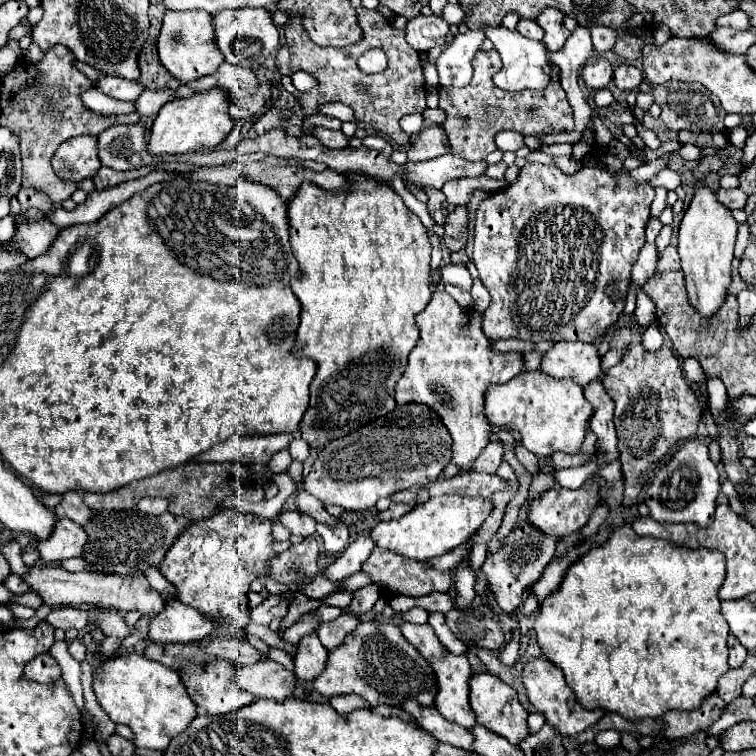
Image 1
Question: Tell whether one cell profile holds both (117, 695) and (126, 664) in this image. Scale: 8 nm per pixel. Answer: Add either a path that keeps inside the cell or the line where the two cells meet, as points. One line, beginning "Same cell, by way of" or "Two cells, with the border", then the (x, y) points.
Same cell, by way of (131, 680)

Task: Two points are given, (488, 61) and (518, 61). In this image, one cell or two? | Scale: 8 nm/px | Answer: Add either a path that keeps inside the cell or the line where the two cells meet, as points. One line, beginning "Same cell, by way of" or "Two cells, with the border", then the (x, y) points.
Two cells, with the border (494, 49), (497, 50), (498, 55), (500, 55), (503, 67), (497, 75), (494, 75), (493, 82), (499, 88), (503, 89)

